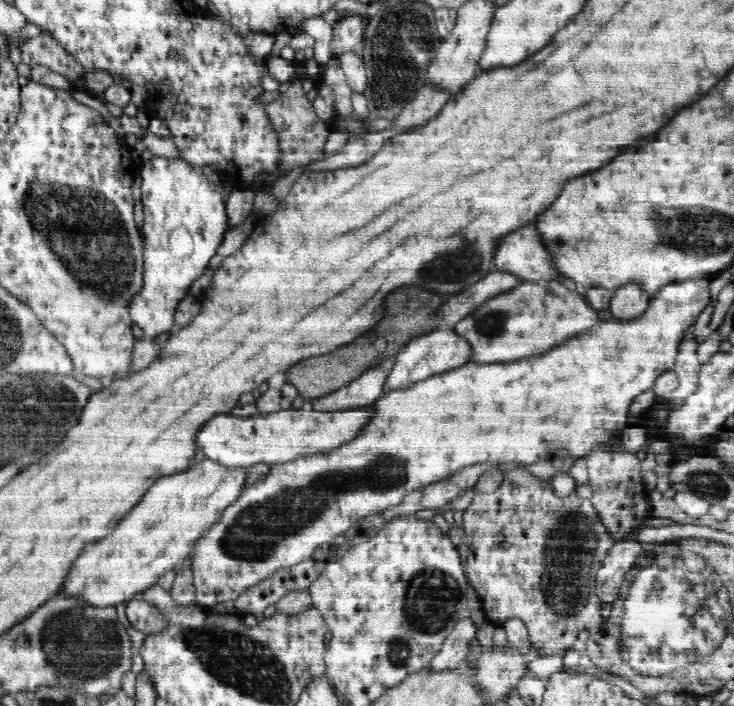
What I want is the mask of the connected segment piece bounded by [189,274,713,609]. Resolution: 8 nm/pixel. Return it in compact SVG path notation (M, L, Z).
M706 274L697 279L676 281L662 288L656 296L650 297L652 300L649 301L646 310L648 314L644 312L640 316L640 322L614 320L612 317L609 320L604 320L604 326L602 324L594 326L588 332L572 337L544 354L512 361L510 364L478 364L472 362L462 365L458 369L434 374L428 378L421 379L420 382L410 383L407 387L389 389L387 393L383 393L380 398L377 398L376 402L370 404L369 415L365 418L366 422L360 428L360 432L356 434L356 438L346 440L346 442L340 444L340 446L337 445L330 452L317 452L316 455L304 456L285 464L272 465L272 468L269 469L264 478L253 482L252 486L244 490L238 500L226 507L220 520L213 523L205 531L204 535L201 535L200 538L193 542L189 555L192 556L192 579L194 579L194 588L196 589L196 604L209 609L214 606L220 607L226 600L238 600L240 594L250 588L254 588L260 581L274 576L280 569L288 569L290 566L296 566L300 562L307 561L320 545L342 534L342 532L346 532L359 519L399 506L408 494L416 493L420 489L434 485L436 481L443 481L445 478L454 475L454 472L460 472L468 466L483 465L486 462L515 462L525 466L557 457L586 458L594 444L606 443L612 440L613 433L620 432L628 426L626 420L628 408L634 402L634 398L640 396L646 390L650 390L660 374L673 370L678 348L680 348L680 344L684 340L684 337L681 336L684 334L684 326L695 324L698 315L709 300L712 300L712 294L710 294L712 277L713 275Z

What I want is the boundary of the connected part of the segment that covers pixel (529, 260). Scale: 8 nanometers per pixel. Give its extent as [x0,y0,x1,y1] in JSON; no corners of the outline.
[494,223,560,282]

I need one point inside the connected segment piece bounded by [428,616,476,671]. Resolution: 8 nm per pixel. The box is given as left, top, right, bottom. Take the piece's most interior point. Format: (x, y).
(456, 646)

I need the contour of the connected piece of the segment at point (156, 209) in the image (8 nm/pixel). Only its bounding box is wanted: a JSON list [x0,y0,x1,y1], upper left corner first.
[130,155,230,338]

